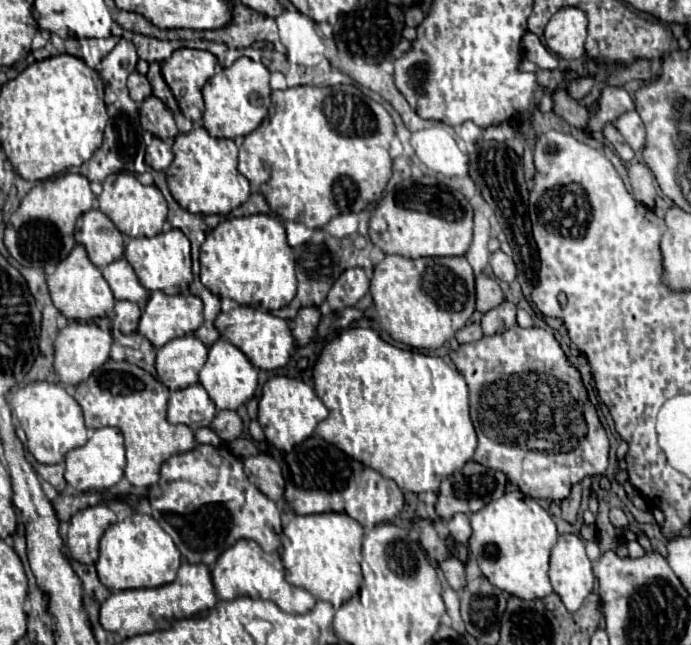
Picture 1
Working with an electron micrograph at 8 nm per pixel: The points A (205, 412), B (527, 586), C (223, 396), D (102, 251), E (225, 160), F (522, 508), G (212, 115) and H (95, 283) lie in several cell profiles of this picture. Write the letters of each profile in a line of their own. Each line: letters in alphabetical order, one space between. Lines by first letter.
A
B F
C
D
E
G
H

